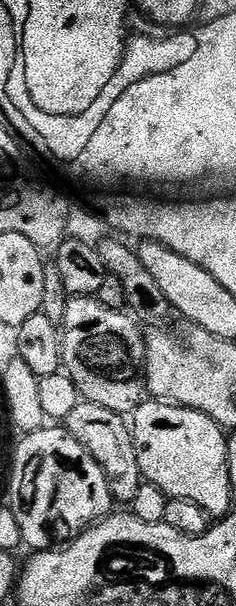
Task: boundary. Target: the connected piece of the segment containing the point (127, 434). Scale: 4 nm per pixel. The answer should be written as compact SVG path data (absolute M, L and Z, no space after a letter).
M82 401L74 405L70 417L66 421L69 433L102 465L102 473L106 473L106 481L110 485L110 493L117 504L131 505L134 496L142 482L140 466L138 465L138 453L134 449L132 440L132 428L125 416L119 415L114 409L106 409L106 405L94 405Z

